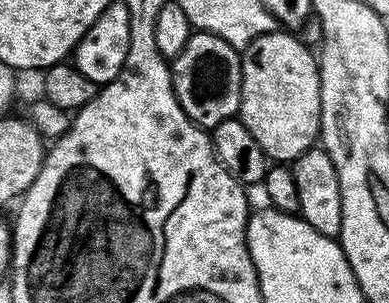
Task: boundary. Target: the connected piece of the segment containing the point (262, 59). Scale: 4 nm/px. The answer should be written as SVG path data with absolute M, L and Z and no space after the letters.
M271 31L260 35L251 41L250 45L241 50L242 59L242 102L238 108L237 116L244 123L244 127L248 127L248 131L252 131L252 135L256 138L256 143L260 143L260 147L266 152L267 158L274 163L292 163L300 155L304 155L307 151L315 148L316 142L320 137L322 124L320 123L320 75L318 74L318 63L311 46L307 45L301 36L295 35L290 31Z

